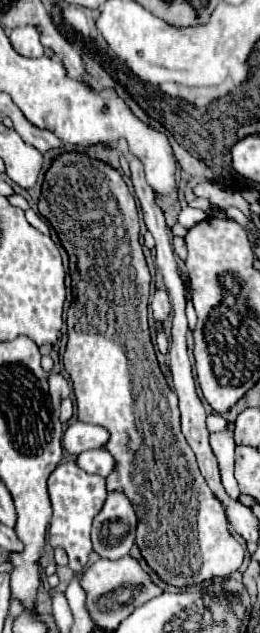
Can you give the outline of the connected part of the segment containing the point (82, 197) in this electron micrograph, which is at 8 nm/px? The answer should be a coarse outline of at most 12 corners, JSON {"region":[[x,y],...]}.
{"region":[[62,153],[38,209],[70,255],[64,369],[110,431],[136,545],[178,587],[244,549],[150,341],[138,207]]}

